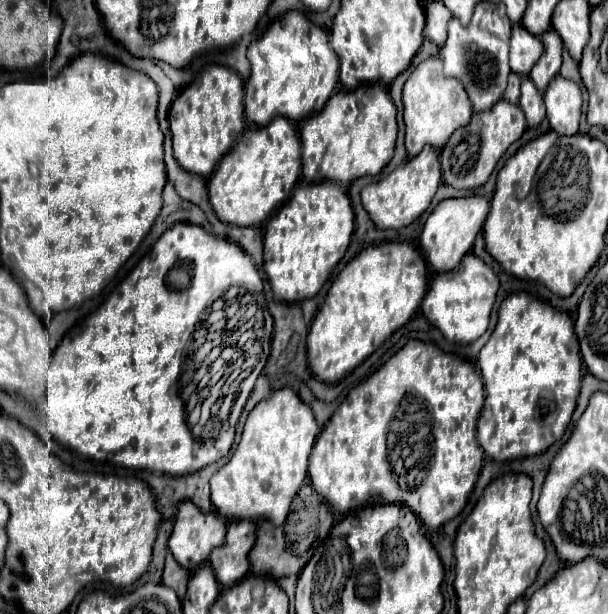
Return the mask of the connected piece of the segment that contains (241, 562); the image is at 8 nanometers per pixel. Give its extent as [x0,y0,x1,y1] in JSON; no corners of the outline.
[210,520,256,586]

